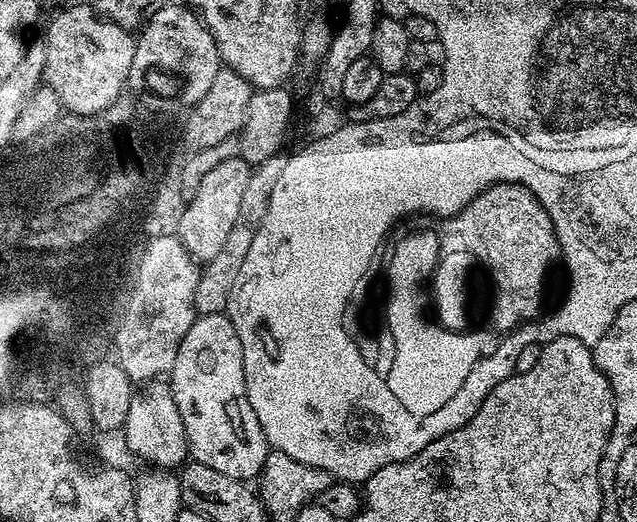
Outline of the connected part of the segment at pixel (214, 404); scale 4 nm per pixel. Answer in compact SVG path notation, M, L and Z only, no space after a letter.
M226 312L196 316L193 327L189 327L185 339L181 339L177 359L169 374L169 384L173 391L173 399L177 403L177 411L181 411L181 423L185 423L190 460L205 463L205 467L213 467L213 471L221 471L221 475L229 475L229 479L250 482L258 478L263 472L269 446L267 437L261 431L261 423L257 423L253 407L249 407L245 391L241 339L237 339L237 331Z

